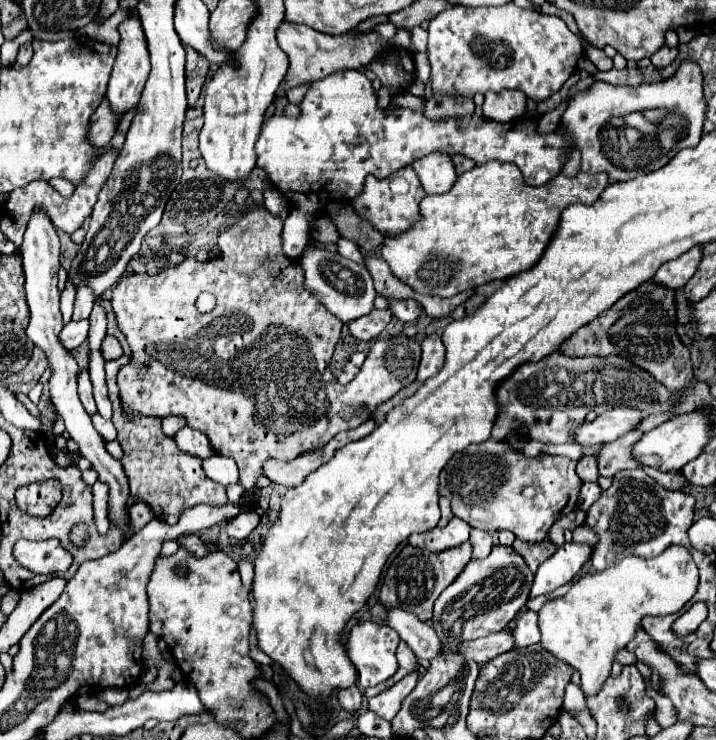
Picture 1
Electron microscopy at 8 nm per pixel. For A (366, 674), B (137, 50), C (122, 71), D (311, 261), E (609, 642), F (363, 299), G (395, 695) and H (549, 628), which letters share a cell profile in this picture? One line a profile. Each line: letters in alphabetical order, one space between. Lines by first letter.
A
B C
D F
E H
G

